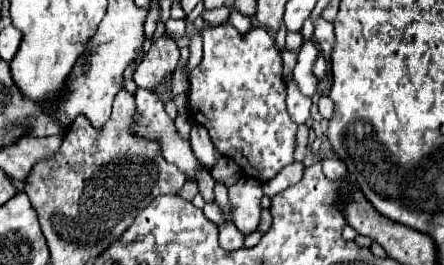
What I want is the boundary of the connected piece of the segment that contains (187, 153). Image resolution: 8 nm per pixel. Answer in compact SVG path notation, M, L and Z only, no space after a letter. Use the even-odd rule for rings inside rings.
M137 88L137 90L133 92L133 98L135 98L135 110L137 110L137 114L135 114L135 122L133 122L133 126L131 126L131 132L133 132L135 136L143 136L143 138L147 138L147 140L157 142L157 144L161 146L163 158L165 158L169 164L175 164L175 166L187 176L187 180L197 182L197 168L199 168L197 158L193 156L189 142L179 136L179 132L177 132L177 128L175 128L175 122L167 116L167 112L165 112L165 108L163 108L163 102L157 98L157 94L155 94L153 90Z

